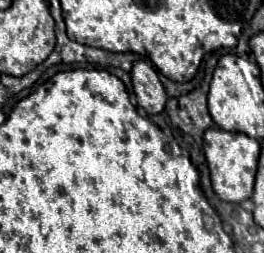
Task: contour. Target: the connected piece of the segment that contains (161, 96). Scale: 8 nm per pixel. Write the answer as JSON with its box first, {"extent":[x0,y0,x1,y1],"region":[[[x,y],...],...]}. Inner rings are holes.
{"extent":[132,59,168,115],"region":[[[142,59],[132,63],[132,87],[138,105],[148,113],[148,115],[158,115],[162,113],[168,97],[166,91],[158,79],[158,73],[154,67]]]}

